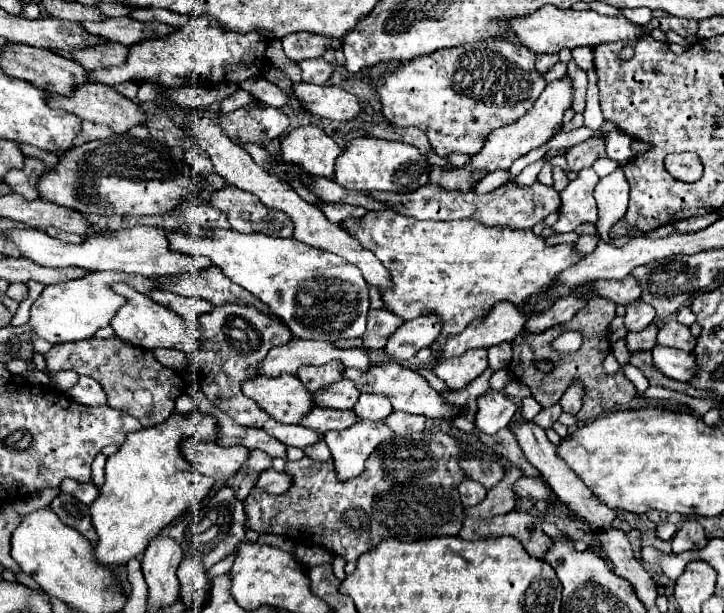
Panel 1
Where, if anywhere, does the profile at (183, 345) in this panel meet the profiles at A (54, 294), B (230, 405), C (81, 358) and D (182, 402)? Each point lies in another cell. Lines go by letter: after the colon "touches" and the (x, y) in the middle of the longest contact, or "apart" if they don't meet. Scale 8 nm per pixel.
A: touches (122, 295)
B: touches (198, 341)
C: touches (131, 343)
D: apart

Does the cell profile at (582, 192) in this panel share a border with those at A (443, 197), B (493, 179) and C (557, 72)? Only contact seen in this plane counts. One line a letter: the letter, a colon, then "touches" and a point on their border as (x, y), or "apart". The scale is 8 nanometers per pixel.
A: touches (560, 202)
B: apart
C: apart

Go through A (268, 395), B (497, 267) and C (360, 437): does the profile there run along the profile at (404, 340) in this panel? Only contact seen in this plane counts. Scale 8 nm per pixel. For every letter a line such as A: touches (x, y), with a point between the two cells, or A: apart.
A: apart
B: touches (428, 314)
C: apart

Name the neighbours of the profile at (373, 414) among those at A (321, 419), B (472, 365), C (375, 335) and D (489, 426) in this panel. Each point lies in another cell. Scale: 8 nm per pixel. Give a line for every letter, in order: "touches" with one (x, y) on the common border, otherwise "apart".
A: touches (355, 415)
B: apart
C: apart
D: apart

